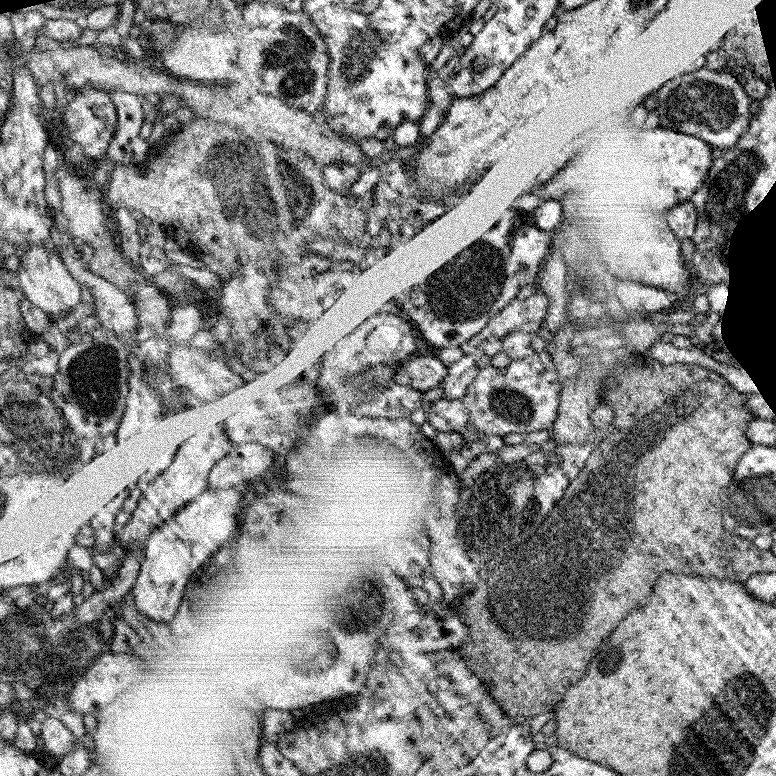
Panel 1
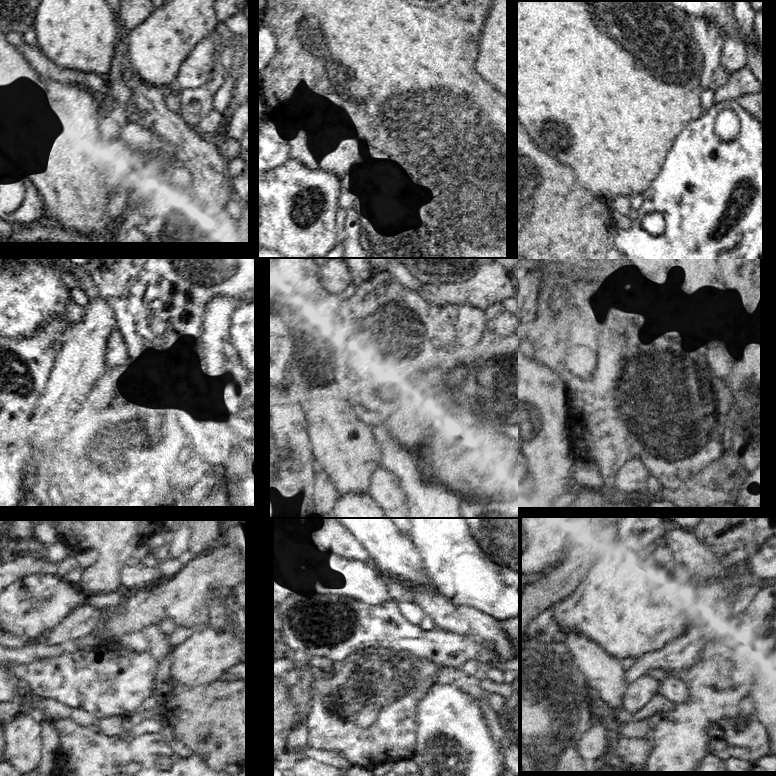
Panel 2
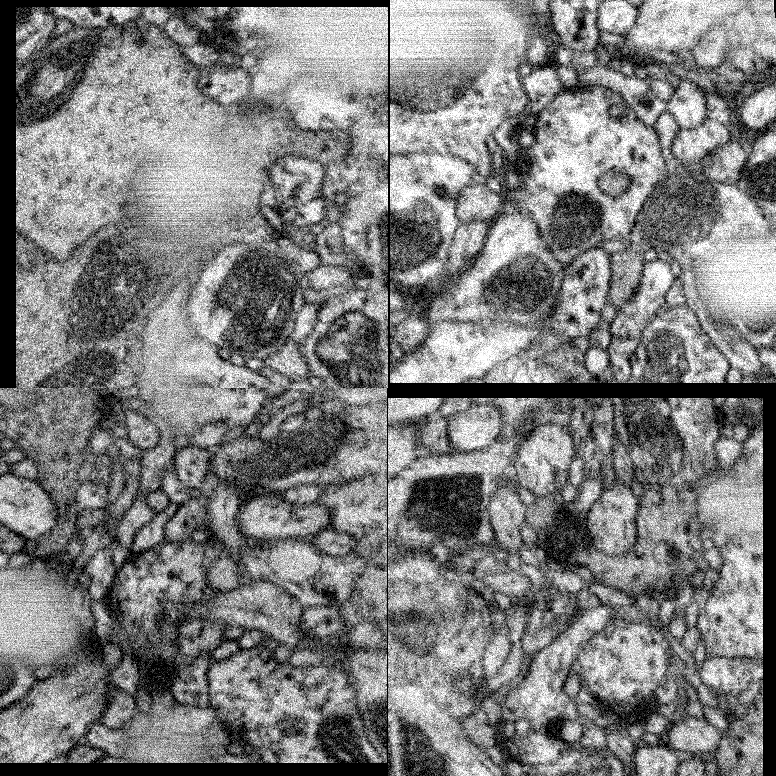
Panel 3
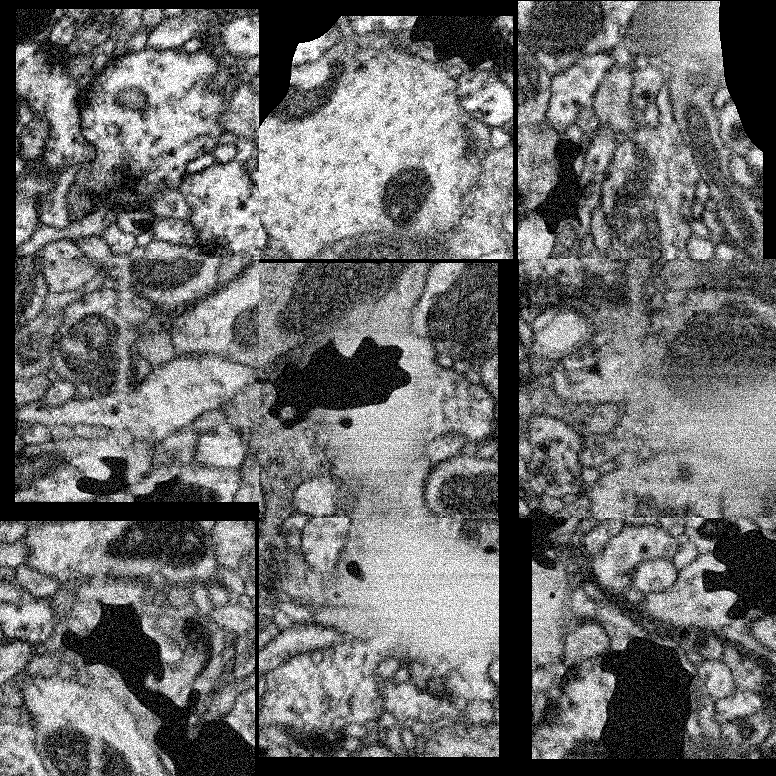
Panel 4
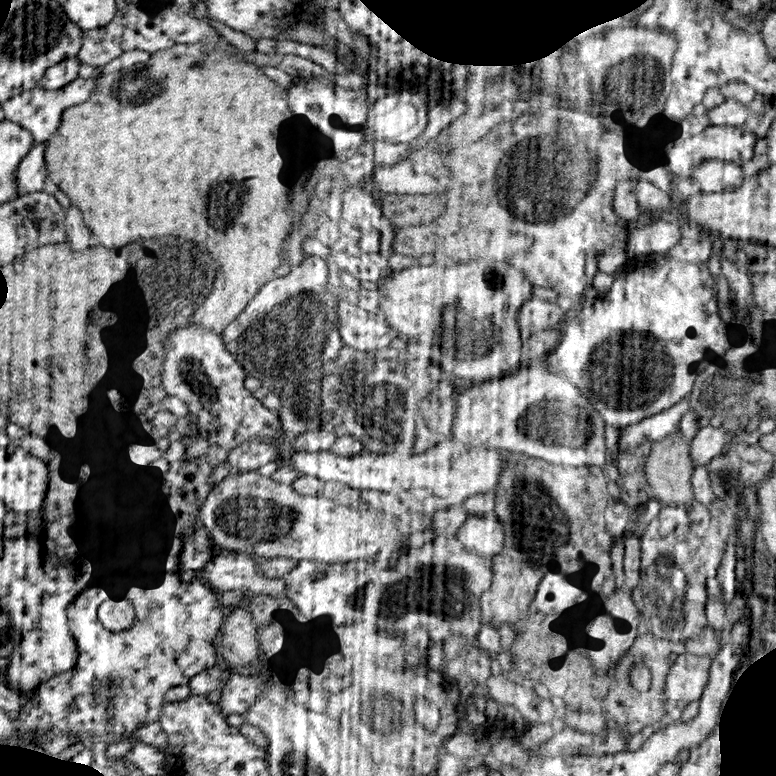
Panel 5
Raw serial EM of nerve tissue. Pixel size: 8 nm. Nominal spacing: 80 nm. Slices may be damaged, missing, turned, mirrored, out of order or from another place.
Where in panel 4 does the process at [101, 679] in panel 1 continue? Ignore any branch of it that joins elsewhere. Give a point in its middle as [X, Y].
[742, 704]

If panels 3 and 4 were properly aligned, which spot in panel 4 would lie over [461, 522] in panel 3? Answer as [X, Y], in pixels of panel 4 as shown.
[187, 554]

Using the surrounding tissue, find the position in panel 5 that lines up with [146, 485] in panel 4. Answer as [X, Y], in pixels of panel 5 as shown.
[409, 556]

